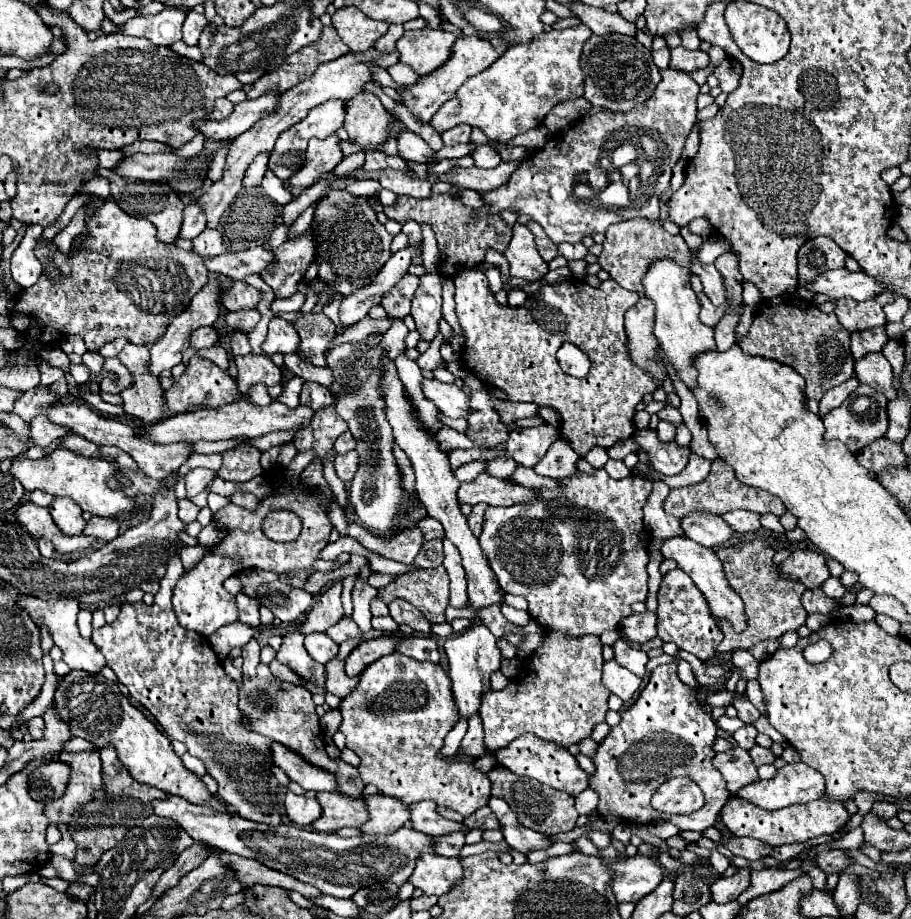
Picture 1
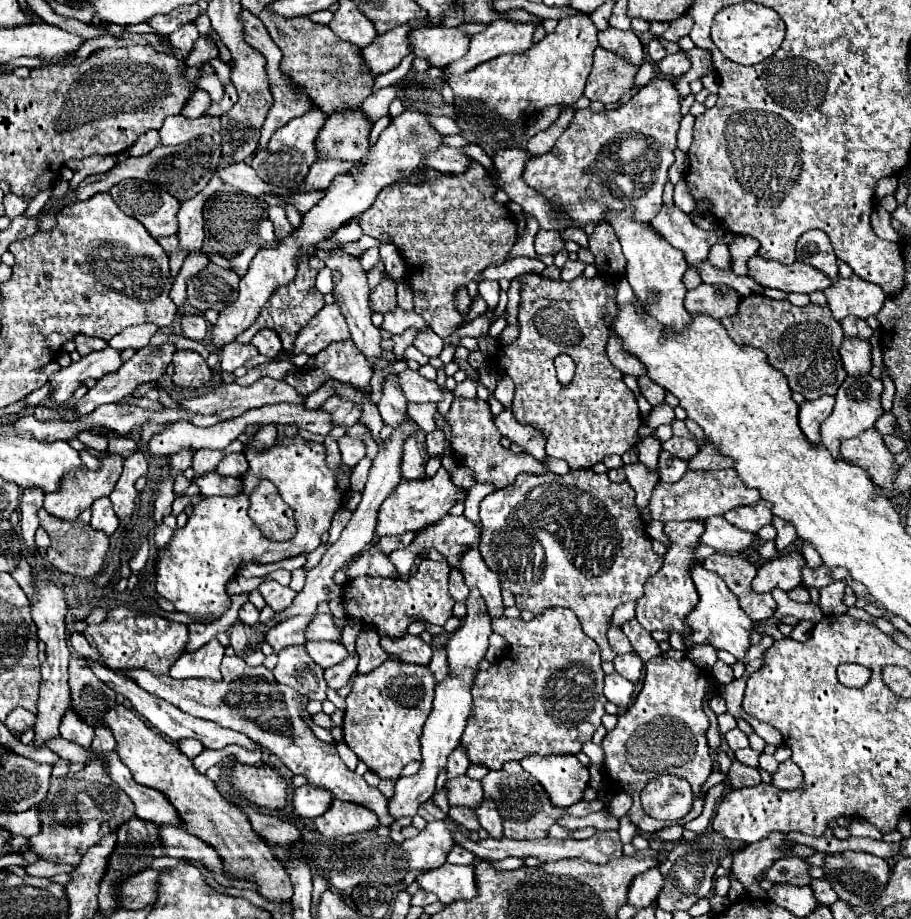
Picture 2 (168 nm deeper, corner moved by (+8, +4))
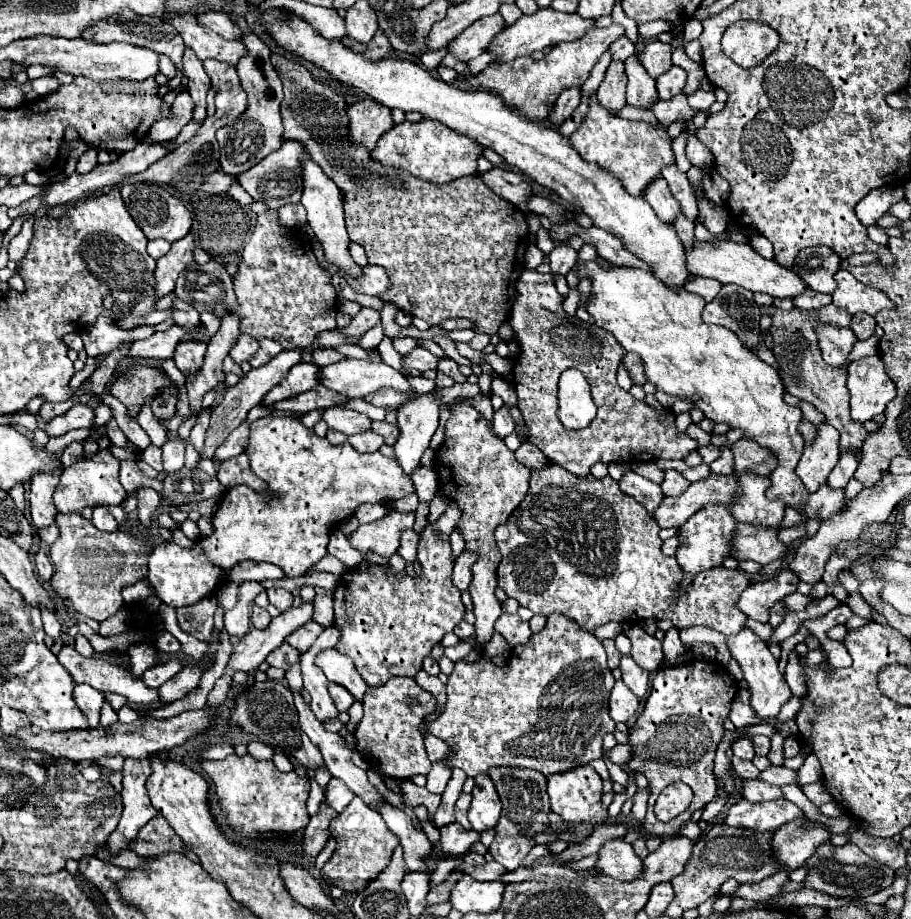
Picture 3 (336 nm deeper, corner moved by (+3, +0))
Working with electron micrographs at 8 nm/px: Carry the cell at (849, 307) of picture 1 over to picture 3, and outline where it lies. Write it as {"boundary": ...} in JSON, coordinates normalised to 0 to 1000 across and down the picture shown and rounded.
{"boundary":[[[923,292],[917,298],[917,307],[919,307],[919,313],[912,320],[914,322],[914,331],[928,335],[932,342],[950,339],[954,344],[960,344],[963,339],[967,339],[971,335],[980,335],[980,329],[976,326],[976,322],[971,318],[945,309],[928,292]]]}

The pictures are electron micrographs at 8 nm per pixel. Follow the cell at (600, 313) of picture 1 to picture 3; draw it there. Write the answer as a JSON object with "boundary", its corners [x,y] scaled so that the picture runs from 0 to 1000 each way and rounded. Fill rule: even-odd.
{"boundary":[[[576,294],[572,303],[568,305],[565,316],[568,316],[568,322],[561,335],[561,357],[568,361],[568,372],[572,374],[572,385],[563,398],[568,442],[574,448],[574,457],[581,468],[581,481],[594,487],[596,494],[607,505],[614,505],[616,509],[620,509],[622,514],[636,520],[642,520],[647,518],[649,507],[655,503],[662,503],[662,505],[712,503],[719,498],[745,498],[748,501],[752,494],[765,487],[765,479],[756,477],[752,470],[741,468],[741,453],[737,448],[721,450],[715,442],[697,435],[690,427],[679,422],[675,409],[677,409],[677,400],[679,400],[679,394],[686,381],[682,381],[673,363],[668,363],[666,359],[660,359],[653,353],[640,350],[633,344],[625,344],[618,337],[618,322],[611,318],[605,298],[592,298],[587,294]],[[622,400],[633,400],[642,407],[649,420],[651,437],[655,442],[653,457],[644,466],[633,468],[633,470],[620,468],[611,455],[611,416],[614,416],[614,407]]]}

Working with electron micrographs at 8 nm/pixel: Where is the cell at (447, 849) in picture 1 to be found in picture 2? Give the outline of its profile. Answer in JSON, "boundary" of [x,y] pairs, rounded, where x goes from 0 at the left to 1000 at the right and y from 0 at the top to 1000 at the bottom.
{"boundary":[[[498,921],[491,931],[491,938],[501,941],[518,941],[521,930],[505,921]]]}

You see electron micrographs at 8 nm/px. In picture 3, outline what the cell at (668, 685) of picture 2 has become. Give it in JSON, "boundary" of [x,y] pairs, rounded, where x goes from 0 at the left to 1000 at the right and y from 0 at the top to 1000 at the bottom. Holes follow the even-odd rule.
{"boundary":[[[761,718],[748,725],[728,725],[721,729],[715,744],[715,755],[708,764],[708,775],[701,777],[699,788],[688,799],[688,810],[693,812],[695,820],[688,834],[697,842],[706,842],[712,851],[712,875],[710,888],[706,892],[706,903],[712,910],[743,910],[756,888],[783,871],[787,860],[783,844],[783,823],[796,797],[794,783],[800,777],[807,753],[807,740],[798,731],[794,736],[789,720]],[[741,849],[748,849],[761,857],[763,873],[759,873],[756,884],[748,886],[748,892],[728,897],[717,886],[717,873],[726,857]]]}

